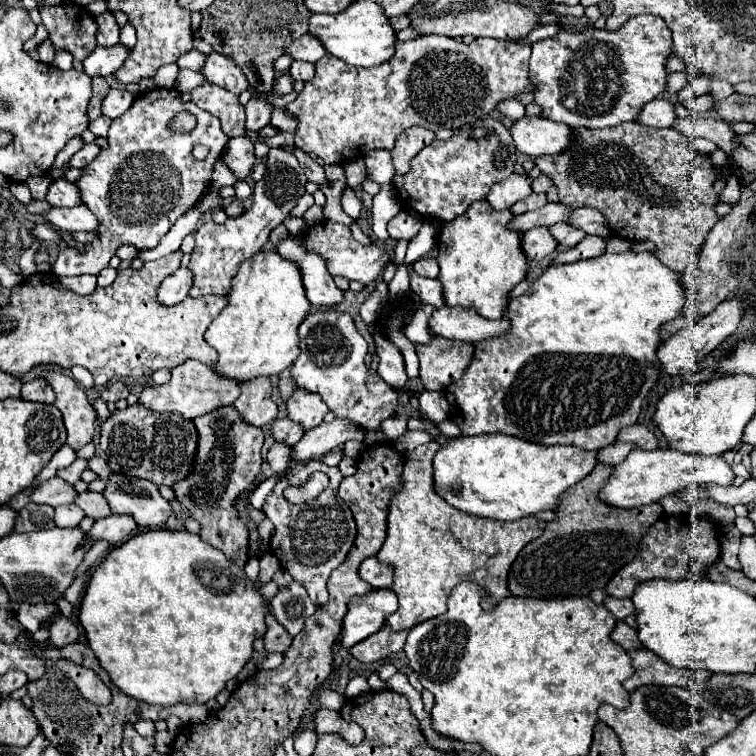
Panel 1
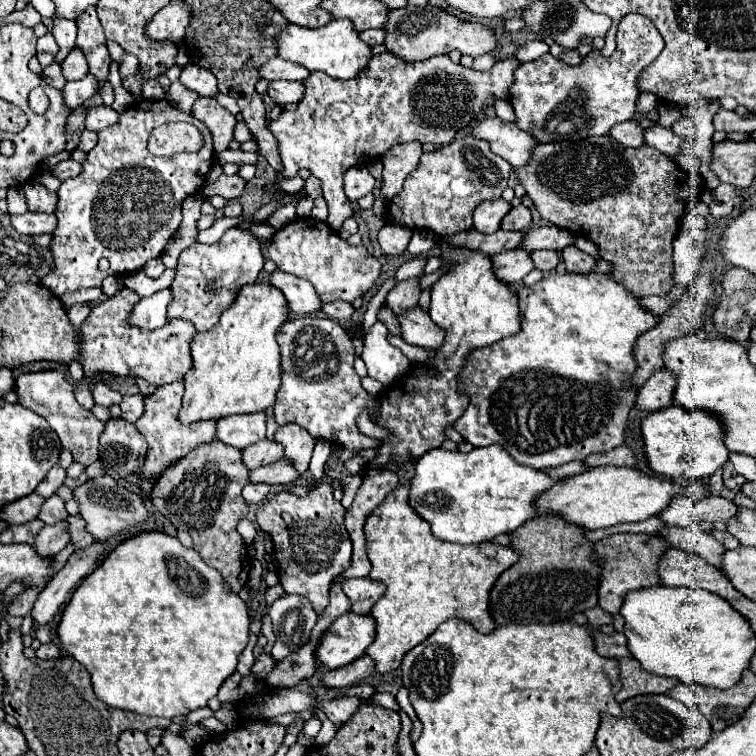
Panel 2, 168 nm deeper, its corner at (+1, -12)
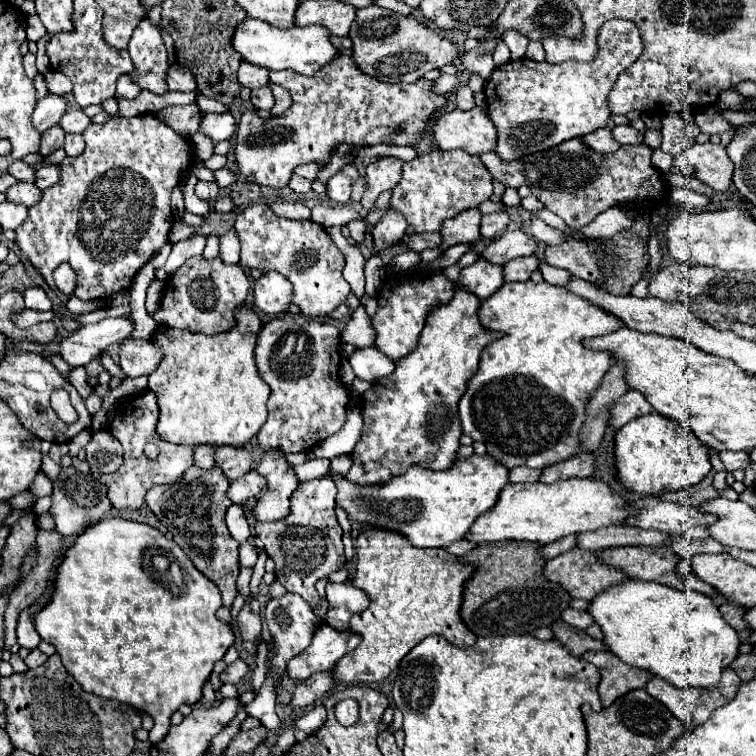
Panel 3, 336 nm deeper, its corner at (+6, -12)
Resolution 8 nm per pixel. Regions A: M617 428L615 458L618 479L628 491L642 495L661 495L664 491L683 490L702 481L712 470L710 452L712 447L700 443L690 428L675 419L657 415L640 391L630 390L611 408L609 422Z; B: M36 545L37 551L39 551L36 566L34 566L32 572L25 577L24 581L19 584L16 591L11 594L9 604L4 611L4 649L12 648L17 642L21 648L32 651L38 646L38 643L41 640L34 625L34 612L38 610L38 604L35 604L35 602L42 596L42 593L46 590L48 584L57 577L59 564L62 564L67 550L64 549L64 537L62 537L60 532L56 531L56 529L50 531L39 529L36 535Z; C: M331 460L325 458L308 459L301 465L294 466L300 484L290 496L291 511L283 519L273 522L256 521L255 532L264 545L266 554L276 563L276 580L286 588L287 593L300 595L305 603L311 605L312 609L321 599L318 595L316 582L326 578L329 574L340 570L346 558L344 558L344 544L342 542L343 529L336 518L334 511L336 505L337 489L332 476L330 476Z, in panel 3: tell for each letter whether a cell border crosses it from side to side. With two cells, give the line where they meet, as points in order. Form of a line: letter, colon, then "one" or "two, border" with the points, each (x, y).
A: two, border (653, 411), (635, 417), (617, 429)
B: two, border (34, 603), (28, 605), (17, 617), (15, 628), (17, 641)
C: two, border (328, 475), (314, 478), (300, 483)

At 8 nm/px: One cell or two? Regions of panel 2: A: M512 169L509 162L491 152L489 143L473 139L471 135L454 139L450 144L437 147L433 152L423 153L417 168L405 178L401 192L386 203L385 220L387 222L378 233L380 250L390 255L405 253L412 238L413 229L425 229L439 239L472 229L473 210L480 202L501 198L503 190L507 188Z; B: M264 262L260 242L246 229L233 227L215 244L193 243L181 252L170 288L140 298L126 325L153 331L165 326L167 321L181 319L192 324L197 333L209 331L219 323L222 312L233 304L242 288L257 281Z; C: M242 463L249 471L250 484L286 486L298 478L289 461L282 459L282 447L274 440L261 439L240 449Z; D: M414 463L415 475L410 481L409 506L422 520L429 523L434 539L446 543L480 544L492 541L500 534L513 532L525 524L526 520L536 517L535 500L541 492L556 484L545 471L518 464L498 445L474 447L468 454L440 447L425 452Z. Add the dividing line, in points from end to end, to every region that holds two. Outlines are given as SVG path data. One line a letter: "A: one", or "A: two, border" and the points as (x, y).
A: two, border (387, 222), (400, 223), (413, 228)
B: two, border (170, 288), (171, 297), (165, 309), (168, 320)
C: two, border (281, 459), (279, 458), (264, 466), (254, 467), (250, 471)
D: one

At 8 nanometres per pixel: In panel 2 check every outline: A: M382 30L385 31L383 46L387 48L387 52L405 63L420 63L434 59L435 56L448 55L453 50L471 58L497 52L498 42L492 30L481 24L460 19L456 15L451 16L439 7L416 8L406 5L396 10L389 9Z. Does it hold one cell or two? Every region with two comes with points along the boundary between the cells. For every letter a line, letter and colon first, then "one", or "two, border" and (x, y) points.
A: one

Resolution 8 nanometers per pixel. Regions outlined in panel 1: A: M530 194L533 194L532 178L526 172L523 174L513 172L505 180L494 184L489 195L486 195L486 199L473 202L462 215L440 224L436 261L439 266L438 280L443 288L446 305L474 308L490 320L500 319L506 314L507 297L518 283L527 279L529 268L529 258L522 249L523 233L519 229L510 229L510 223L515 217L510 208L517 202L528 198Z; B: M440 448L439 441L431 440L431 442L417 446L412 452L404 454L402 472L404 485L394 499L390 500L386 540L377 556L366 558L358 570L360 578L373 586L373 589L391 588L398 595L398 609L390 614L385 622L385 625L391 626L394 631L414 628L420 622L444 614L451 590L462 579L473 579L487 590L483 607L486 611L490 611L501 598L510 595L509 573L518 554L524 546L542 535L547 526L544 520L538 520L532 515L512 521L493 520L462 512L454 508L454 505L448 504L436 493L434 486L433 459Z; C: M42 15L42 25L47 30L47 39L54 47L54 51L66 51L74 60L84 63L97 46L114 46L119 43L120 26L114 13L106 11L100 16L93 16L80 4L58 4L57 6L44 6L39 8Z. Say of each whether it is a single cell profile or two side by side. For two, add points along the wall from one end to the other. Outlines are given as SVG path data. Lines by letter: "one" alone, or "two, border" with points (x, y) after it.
A: two, border (484, 199), (495, 209), (509, 209)
B: two, border (376, 557), (387, 562), (393, 568), (391, 587)
C: two, border (96, 17), (96, 41), (98, 45)

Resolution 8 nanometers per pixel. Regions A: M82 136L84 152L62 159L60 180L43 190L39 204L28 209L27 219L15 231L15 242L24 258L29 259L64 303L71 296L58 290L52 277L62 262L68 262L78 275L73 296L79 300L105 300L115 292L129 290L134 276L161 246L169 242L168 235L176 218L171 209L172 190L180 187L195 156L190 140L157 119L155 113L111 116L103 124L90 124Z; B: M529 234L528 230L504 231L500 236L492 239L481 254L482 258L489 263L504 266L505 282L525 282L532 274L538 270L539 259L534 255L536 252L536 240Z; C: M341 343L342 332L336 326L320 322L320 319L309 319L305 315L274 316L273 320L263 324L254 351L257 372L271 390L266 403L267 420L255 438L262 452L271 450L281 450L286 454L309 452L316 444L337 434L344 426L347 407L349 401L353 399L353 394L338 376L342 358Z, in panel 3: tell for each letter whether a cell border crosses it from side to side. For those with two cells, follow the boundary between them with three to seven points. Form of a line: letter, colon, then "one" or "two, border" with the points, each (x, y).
A: one
B: two, border (533, 255), (515, 257), (503, 265)
C: one

